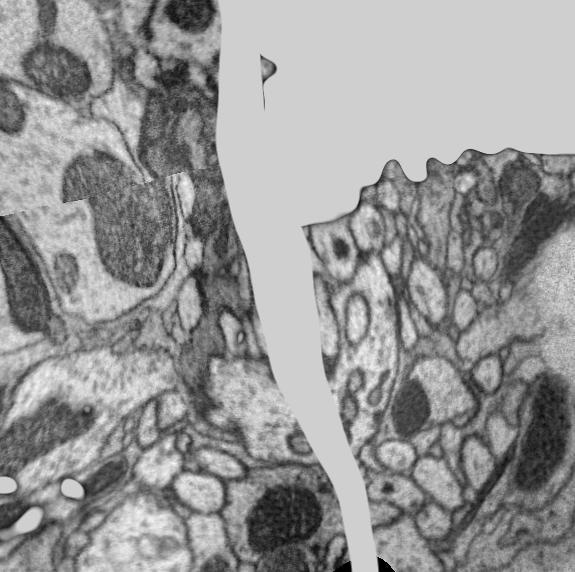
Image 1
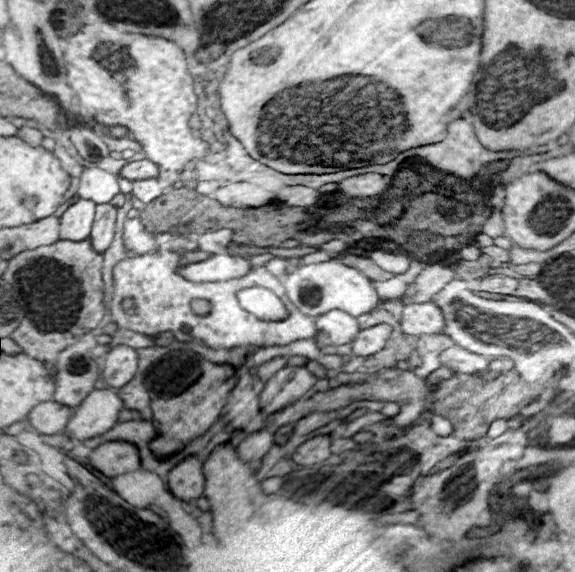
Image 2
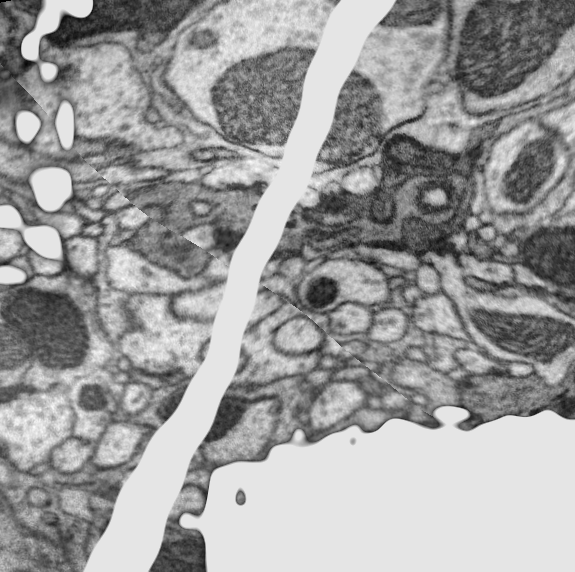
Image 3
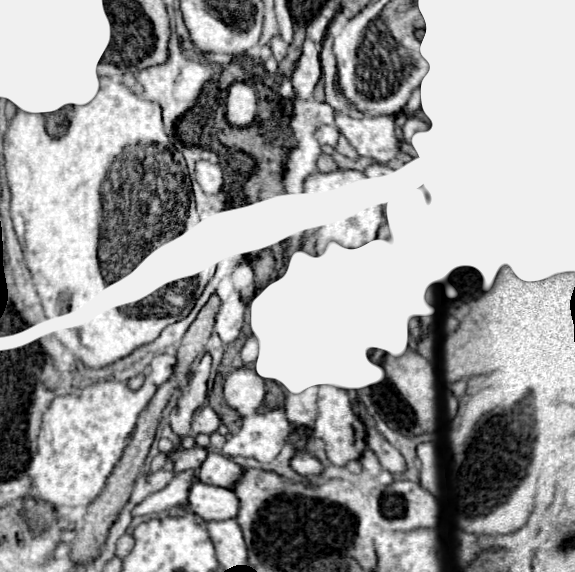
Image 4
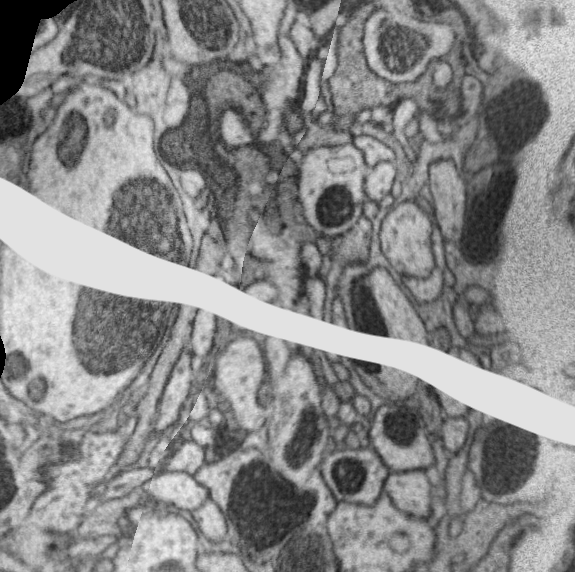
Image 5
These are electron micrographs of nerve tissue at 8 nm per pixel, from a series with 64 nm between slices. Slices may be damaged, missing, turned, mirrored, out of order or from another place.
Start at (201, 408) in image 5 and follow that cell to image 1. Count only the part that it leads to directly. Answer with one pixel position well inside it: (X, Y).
(171, 408)

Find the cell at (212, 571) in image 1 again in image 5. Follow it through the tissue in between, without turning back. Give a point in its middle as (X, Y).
(211, 524)

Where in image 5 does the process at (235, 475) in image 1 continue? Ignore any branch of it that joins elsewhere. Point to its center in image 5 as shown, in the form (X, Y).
(190, 457)

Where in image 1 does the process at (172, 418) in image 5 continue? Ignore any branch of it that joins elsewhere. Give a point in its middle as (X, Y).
(148, 433)

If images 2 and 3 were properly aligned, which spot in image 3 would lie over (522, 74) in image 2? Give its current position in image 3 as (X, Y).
(511, 38)

